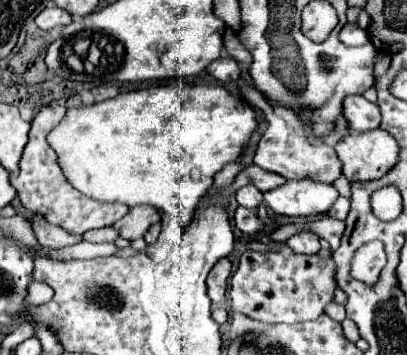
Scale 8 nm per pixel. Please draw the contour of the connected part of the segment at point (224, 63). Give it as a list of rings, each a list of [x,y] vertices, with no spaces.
[[[219,57],[219,59],[211,61],[211,65],[207,65],[207,71],[215,79],[219,79],[221,83],[229,83],[229,81],[239,79],[239,65],[231,57]]]

